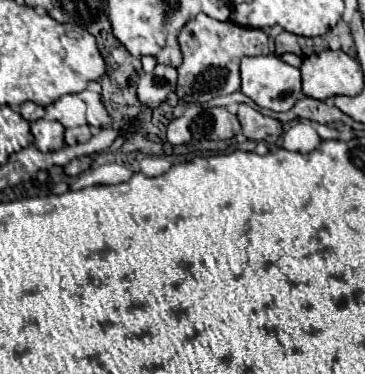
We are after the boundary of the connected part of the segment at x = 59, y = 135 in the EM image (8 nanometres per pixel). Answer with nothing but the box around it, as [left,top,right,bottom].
[32,121,64,153]

